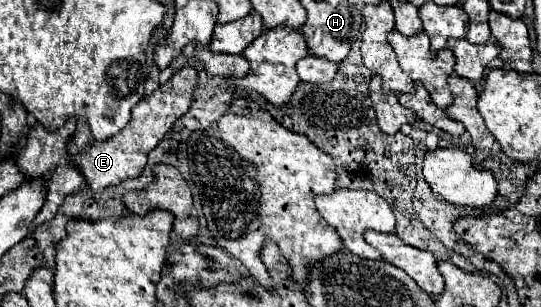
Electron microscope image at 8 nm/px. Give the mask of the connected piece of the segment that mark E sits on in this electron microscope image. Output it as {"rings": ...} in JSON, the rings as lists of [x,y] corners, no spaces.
{"rings":[[[184,66],[182,70],[174,72],[174,76],[166,84],[160,84],[158,90],[154,90],[150,96],[142,98],[142,102],[136,106],[136,110],[132,110],[132,120],[116,136],[112,136],[104,142],[94,140],[86,120],[78,120],[76,134],[68,144],[68,152],[72,154],[72,160],[76,162],[78,170],[84,174],[88,186],[92,190],[104,190],[110,184],[140,176],[146,166],[146,154],[164,138],[164,134],[172,128],[172,124],[182,114],[188,112],[196,84],[198,84],[196,68]]]}

